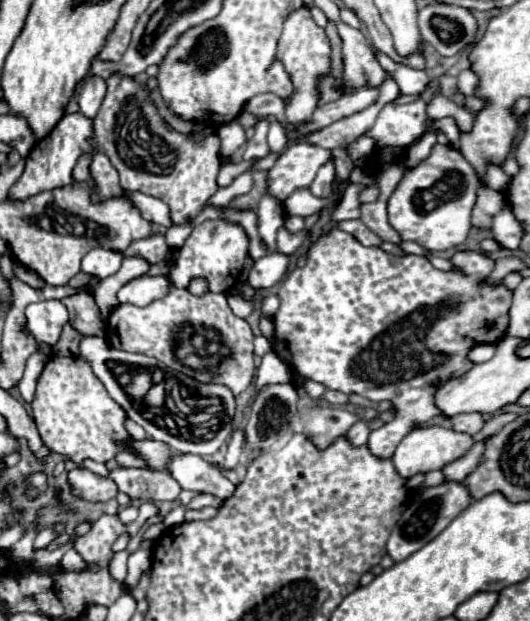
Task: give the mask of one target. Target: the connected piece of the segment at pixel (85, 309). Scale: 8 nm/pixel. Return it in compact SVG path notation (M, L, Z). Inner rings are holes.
M76 294L72 298L64 298L62 304L68 308L70 324L74 326L74 330L78 330L82 336L104 336L106 322L102 320L98 306L90 294Z

